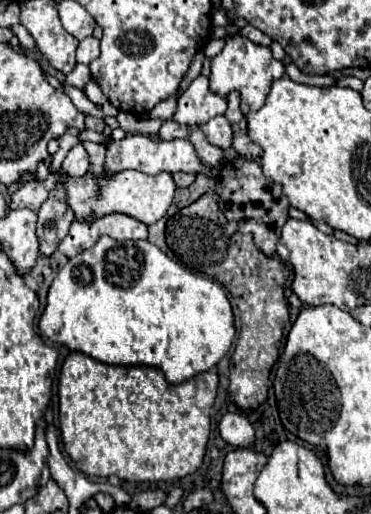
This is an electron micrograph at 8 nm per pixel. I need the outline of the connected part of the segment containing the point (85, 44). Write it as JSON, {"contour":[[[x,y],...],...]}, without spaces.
{"contour":[[[89,36],[79,42],[77,46],[77,62],[81,64],[91,64],[99,56],[99,40]]]}

